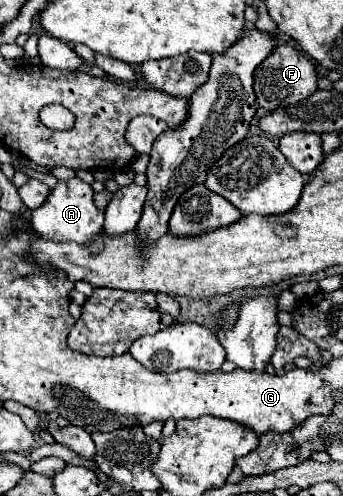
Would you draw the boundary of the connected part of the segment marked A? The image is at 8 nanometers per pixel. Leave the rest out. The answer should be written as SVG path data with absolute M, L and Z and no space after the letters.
M81 179L59 181L55 189L51 189L47 201L31 213L31 225L35 233L45 241L67 243L73 241L77 245L91 245L93 239L103 231L103 213L93 203L93 189Z

